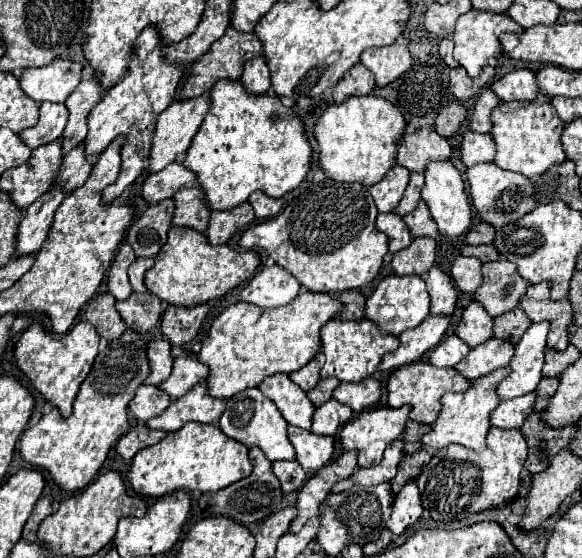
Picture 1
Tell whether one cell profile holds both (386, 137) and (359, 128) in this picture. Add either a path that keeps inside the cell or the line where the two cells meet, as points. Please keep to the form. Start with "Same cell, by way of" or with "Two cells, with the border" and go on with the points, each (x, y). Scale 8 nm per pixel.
Same cell, by way of (373, 130)

